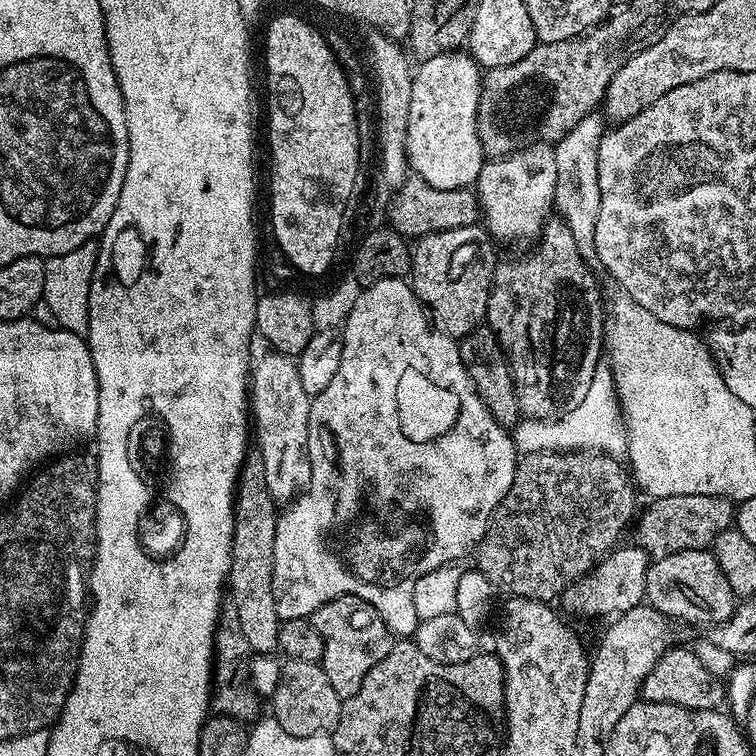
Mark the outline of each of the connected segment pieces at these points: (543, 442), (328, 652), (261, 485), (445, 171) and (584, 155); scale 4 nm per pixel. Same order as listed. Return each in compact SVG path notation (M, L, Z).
M598 366L594 370L594 378L590 382L590 390L586 390L586 398L574 406L566 415L556 420L521 419L514 429L516 451L520 454L529 452L598 452L605 456L620 458L628 451L628 437L624 431L624 422L620 415L620 404L616 400L616 387L612 381L612 370L607 366Z
M340 596L337 600L326 602L312 613L310 619L322 634L324 643L319 665L341 701L349 700L358 694L358 690L362 690L366 674L370 674L370 670L374 670L374 666L390 654L394 643L392 632L374 605L357 596Z
M258 450L249 451L244 457L240 479L236 481L232 513L234 538L226 588L234 602L234 610L238 610L242 631L246 633L246 642L250 642L253 653L272 654L278 648L281 621L274 602L274 530L278 504L266 486L266 466L262 466L262 454Z
M464 50L438 54L423 61L419 66L421 68L415 69L412 78L410 118L406 126L408 167L415 175L430 182L430 186L438 186L438 190L458 190L475 185L478 174L486 163L476 125L482 69Z
M592 111L589 116L582 118L582 122L578 122L578 126L574 126L574 130L570 130L554 145L556 154L554 166L558 172L554 208L559 219L570 228L570 234L574 236L576 248L582 254L582 258L589 262L596 260L594 226L598 220L598 206L600 205L596 158L600 137L606 131L605 124L605 117L599 111Z

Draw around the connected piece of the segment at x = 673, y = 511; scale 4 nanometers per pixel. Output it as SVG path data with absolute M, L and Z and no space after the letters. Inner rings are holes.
M678 494L658 496L644 513L639 513L635 521L635 547L641 548L652 560L661 560L682 550L711 549L722 530L733 527L734 504L726 496L710 494Z

